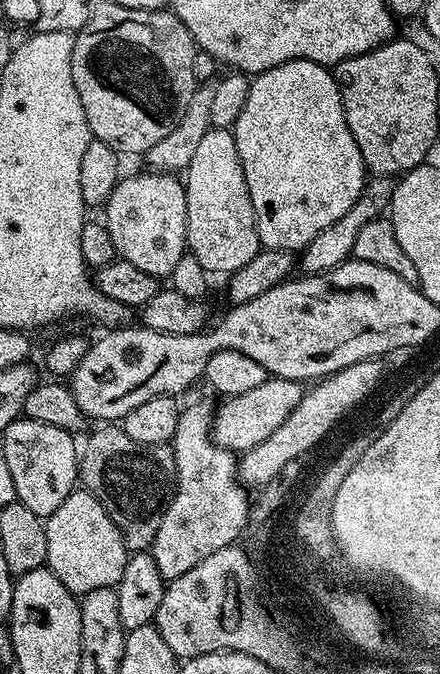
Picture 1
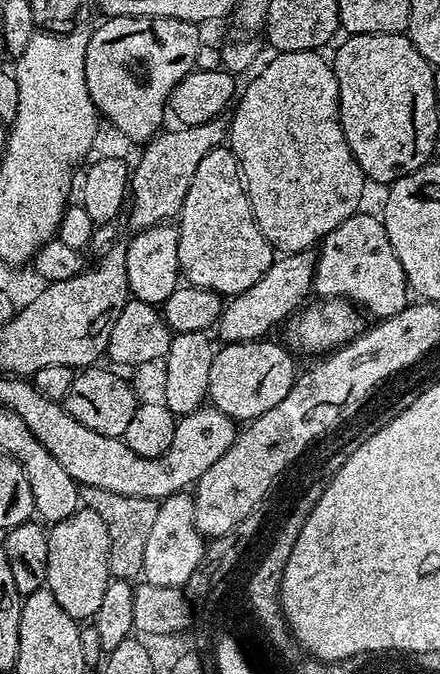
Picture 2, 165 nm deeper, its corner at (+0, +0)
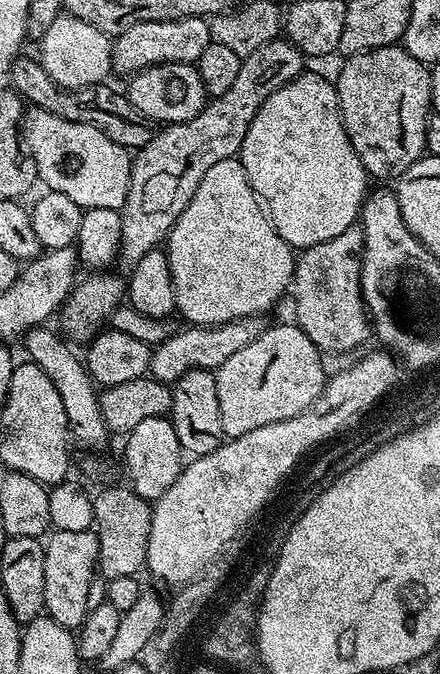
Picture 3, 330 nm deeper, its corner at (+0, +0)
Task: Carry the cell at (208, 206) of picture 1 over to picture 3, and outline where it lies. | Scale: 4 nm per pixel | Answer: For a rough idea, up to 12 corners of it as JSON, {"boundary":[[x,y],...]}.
{"boundary":[[239,158],[214,162],[168,233],[192,326],[270,311],[292,286]]}

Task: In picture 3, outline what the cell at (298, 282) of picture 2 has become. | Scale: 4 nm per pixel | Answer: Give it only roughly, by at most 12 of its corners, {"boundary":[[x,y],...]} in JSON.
{"boundary":[[248,316],[184,326],[152,350],[151,379],[169,386],[215,370],[264,333]]}

